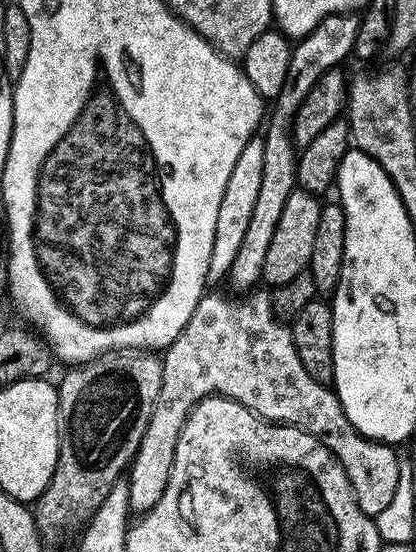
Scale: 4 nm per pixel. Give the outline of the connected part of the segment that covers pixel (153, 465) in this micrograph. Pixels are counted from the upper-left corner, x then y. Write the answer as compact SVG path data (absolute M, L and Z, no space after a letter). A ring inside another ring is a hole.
M212 291L205 292L198 307L194 307L186 327L174 339L174 343L163 350L162 387L158 391L158 399L142 435L142 443L126 473L128 508L133 514L143 515L150 512L154 503L162 499L162 491L166 491L170 467L176 458L174 447L178 443L178 435L186 416L185 410L180 410L180 397L192 396L191 400L198 402L203 397L213 395L230 397L240 405L245 405L247 409L266 415L267 420L273 423L294 425L317 437L346 471L358 507L362 507L367 517L375 519L380 511L389 506L398 486L400 453L393 446L363 437L350 423L350 419L346 419L342 403L337 399L335 392L325 382L314 380L306 371L306 367L302 367L302 361L294 351L291 328L273 313L271 296L267 292L260 292L252 291L247 295L231 295L232 297L223 297L222 294Z

